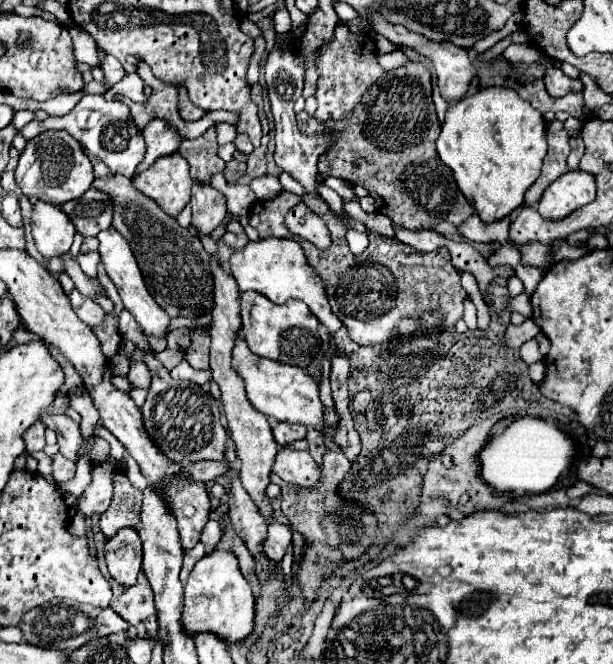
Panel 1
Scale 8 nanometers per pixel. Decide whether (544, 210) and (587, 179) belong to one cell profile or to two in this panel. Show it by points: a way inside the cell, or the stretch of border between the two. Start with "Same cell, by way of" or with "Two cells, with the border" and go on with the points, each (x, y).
Same cell, by way of (565, 192)

